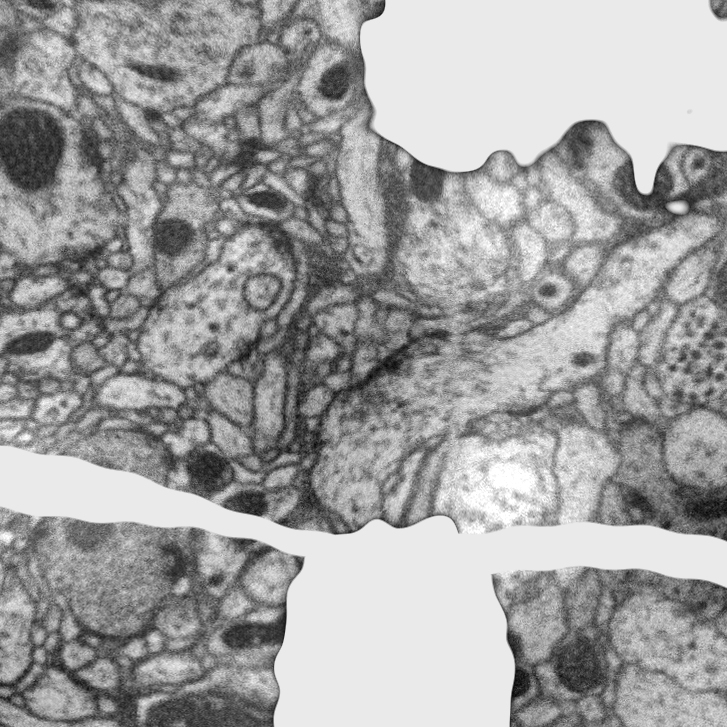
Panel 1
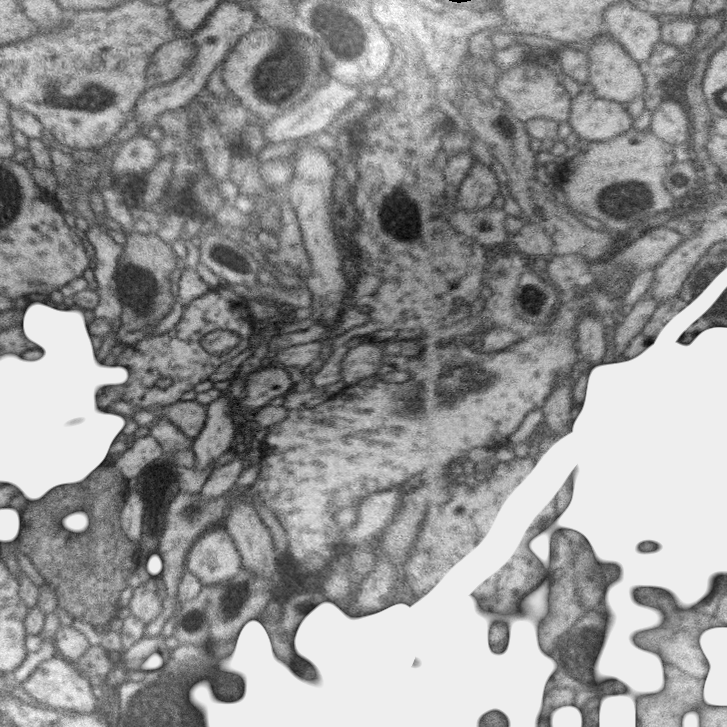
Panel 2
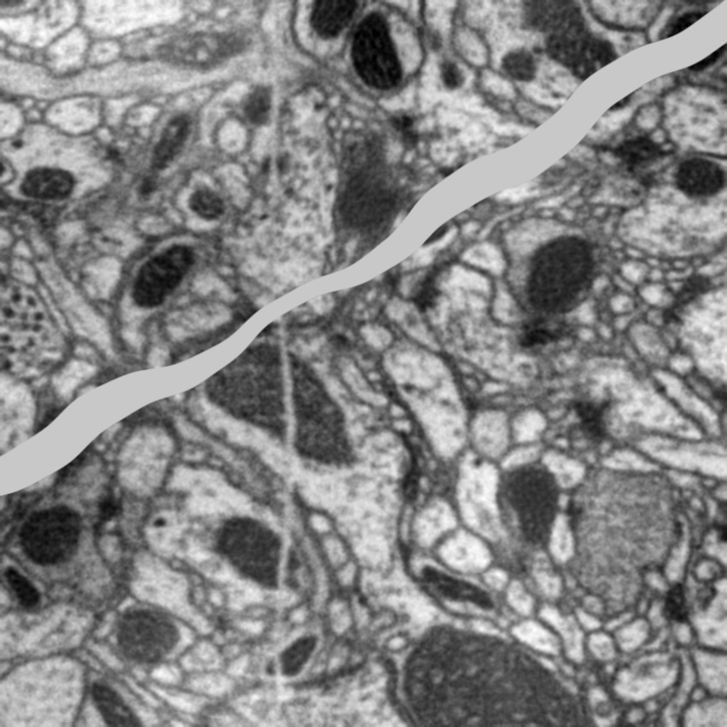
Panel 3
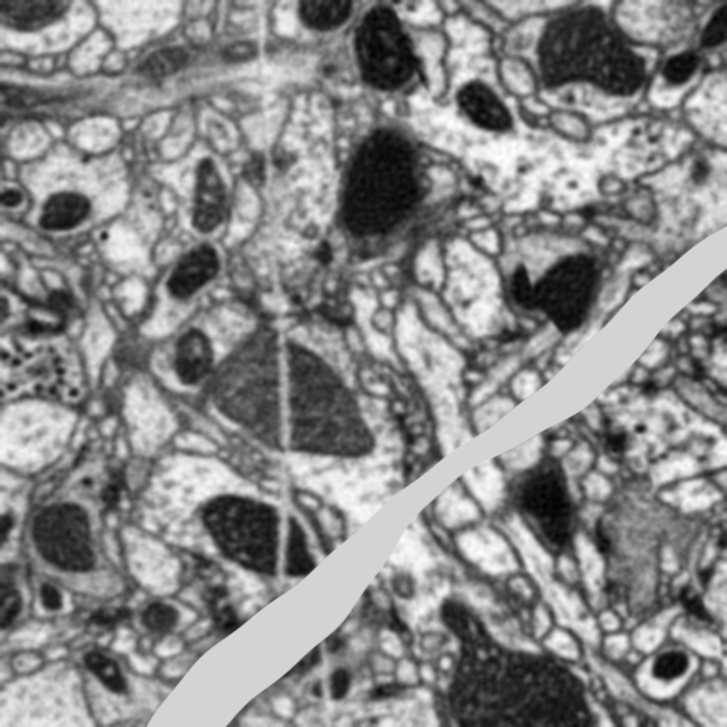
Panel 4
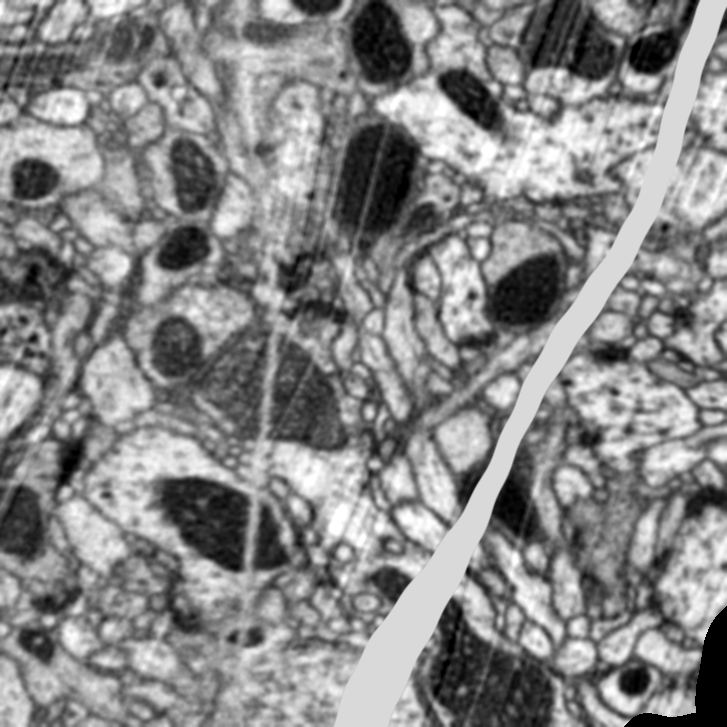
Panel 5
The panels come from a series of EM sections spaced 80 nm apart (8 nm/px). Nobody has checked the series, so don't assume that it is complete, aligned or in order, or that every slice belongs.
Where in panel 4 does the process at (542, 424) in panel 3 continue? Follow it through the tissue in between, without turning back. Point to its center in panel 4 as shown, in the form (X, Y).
(525, 387)

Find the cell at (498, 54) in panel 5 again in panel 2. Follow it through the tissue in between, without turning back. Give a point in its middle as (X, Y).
(172, 60)

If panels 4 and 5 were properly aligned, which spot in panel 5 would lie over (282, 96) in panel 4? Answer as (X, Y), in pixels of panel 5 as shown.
(263, 81)

